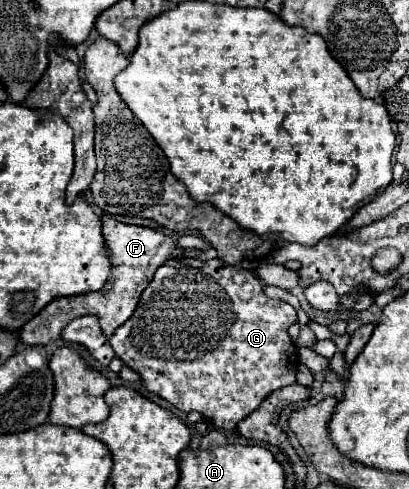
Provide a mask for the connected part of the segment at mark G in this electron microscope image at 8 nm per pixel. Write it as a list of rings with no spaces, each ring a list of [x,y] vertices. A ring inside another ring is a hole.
[[[177,258],[171,260],[167,264],[163,264],[153,280],[149,282],[149,286],[143,290],[141,294],[141,302],[137,306],[137,310],[133,312],[133,316],[119,326],[113,336],[109,336],[109,342],[115,350],[115,354],[133,370],[137,370],[141,374],[141,380],[145,384],[145,388],[149,392],[159,394],[161,398],[169,400],[171,404],[175,404],[179,410],[183,412],[199,412],[203,414],[207,420],[211,420],[217,428],[221,430],[237,430],[237,424],[247,418],[271,392],[285,388],[289,384],[295,382],[295,372],[299,366],[299,356],[291,354],[291,338],[289,338],[289,326],[297,322],[297,312],[291,304],[281,302],[281,300],[271,300],[263,294],[263,284],[261,280],[247,268],[241,266],[225,266],[225,262],[221,262],[221,258],[213,258],[213,260],[189,260],[189,258]]]

